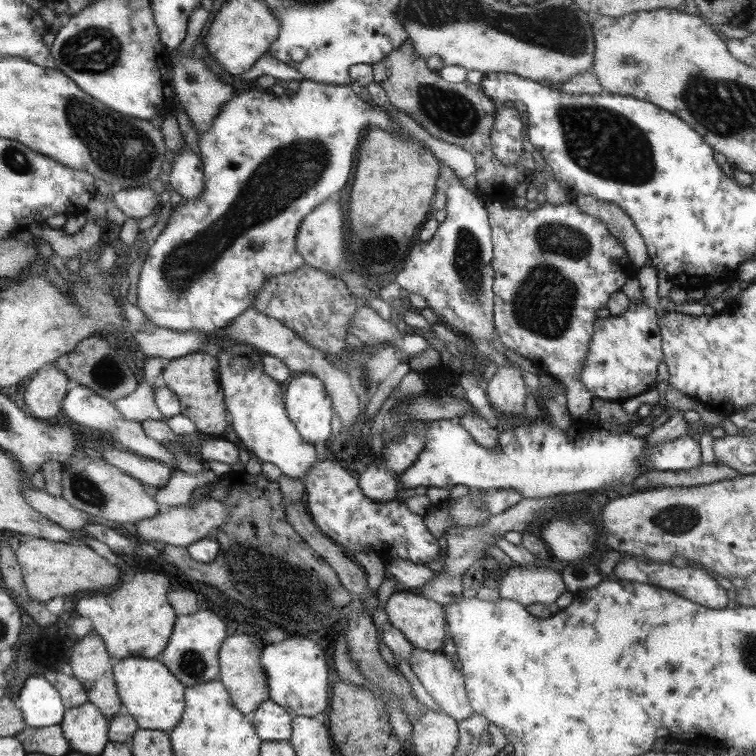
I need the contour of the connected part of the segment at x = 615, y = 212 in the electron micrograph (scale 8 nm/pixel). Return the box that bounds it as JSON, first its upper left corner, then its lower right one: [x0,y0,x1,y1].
[575,195,650,268]

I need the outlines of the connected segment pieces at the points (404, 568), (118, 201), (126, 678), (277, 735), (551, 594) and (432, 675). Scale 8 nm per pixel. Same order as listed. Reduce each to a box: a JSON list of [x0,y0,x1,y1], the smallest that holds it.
[[383,558,434,593],[111,186,159,218],[113,657,185,732],[248,699,293,741],[495,564,566,607],[407,647,474,722]]

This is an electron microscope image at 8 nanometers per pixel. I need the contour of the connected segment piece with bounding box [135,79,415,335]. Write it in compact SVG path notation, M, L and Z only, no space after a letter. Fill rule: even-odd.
M302 79L299 90L293 98L273 96L267 92L257 91L256 88L247 89L243 93L237 94L233 100L225 102L221 108L220 114L214 119L210 129L199 134L198 137L200 159L204 171L202 193L195 200L182 198L178 202L175 209L170 213L164 229L147 250L143 264L141 264L141 270L139 270L139 280L135 286L136 306L148 322L151 322L155 327L167 328L175 332L197 331L211 335L215 330L221 330L230 325L232 319L251 306L253 298L257 296L257 292L261 290L261 285L265 284L265 280L279 276L279 274L293 272L299 266L305 266L303 258L296 250L296 232L299 224L317 205L345 186L349 172L351 172L351 164L353 164L353 152L355 152L355 148L358 148L359 140L362 140L361 132L380 128L392 135L415 139L394 124L392 118L388 118L388 112L379 110L377 105L371 106L371 104L361 102L355 93L347 88L347 85L327 85Z

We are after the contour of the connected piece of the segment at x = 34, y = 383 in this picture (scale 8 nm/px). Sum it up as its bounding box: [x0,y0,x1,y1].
[24,364,68,420]

